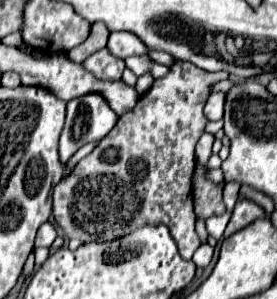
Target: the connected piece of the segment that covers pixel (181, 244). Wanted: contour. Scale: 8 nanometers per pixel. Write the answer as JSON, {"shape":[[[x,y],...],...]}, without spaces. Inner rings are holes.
{"shape":[[[175,61],[171,73],[155,79],[153,87],[139,99],[137,107],[123,117],[117,125],[99,141],[99,145],[81,159],[75,169],[65,175],[53,193],[53,215],[63,227],[69,239],[79,239],[83,243],[103,243],[121,239],[145,225],[167,225],[173,239],[177,241],[179,255],[191,259],[195,249],[201,245],[195,233],[195,213],[193,213],[193,171],[195,171],[195,145],[209,123],[203,107],[209,97],[209,87],[215,81],[227,79],[227,71],[209,73],[187,61]]]}

